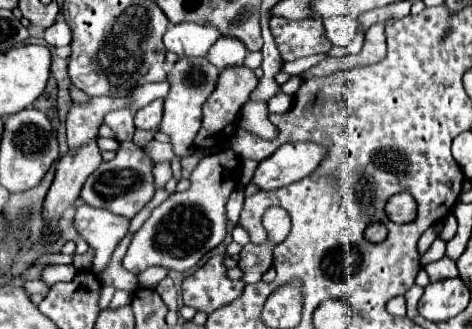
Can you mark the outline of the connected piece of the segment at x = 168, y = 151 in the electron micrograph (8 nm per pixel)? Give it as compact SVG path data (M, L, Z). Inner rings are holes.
M152 139L144 151L148 153L148 157L152 161L170 161L172 159L172 143L158 143L156 139Z

